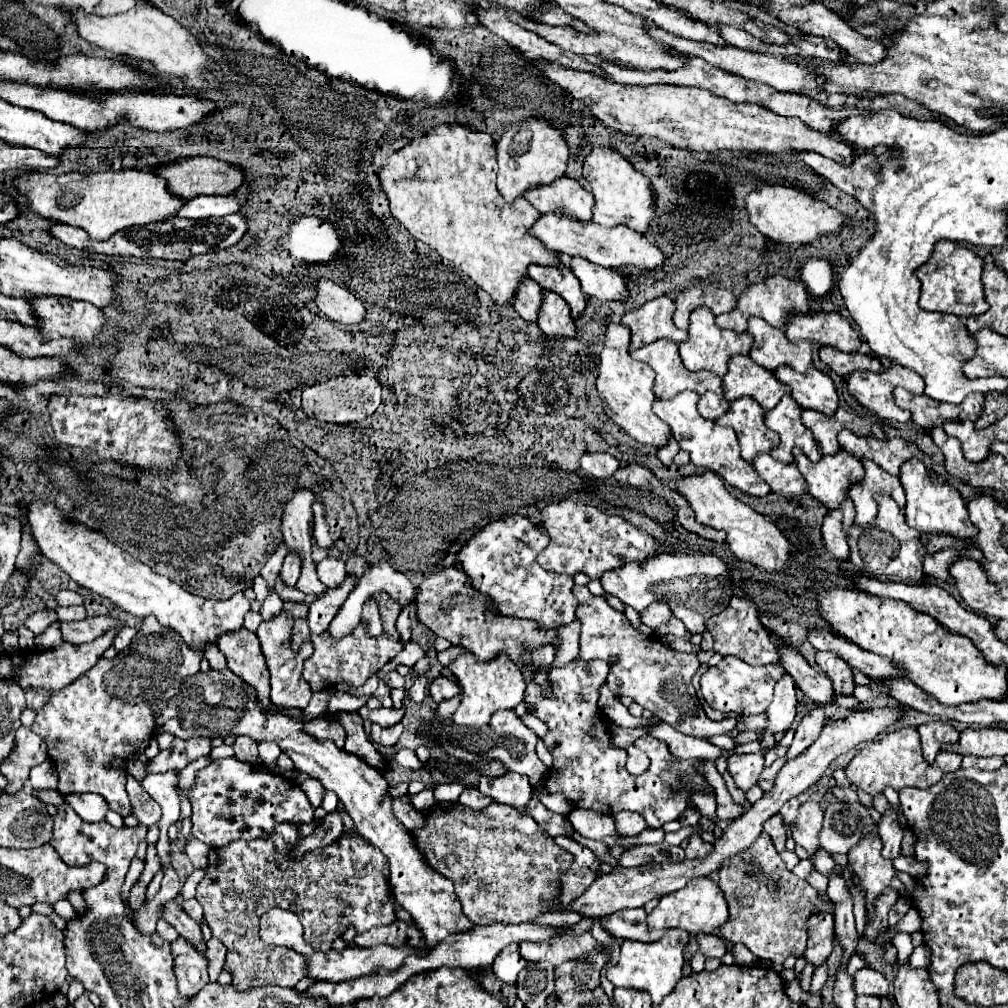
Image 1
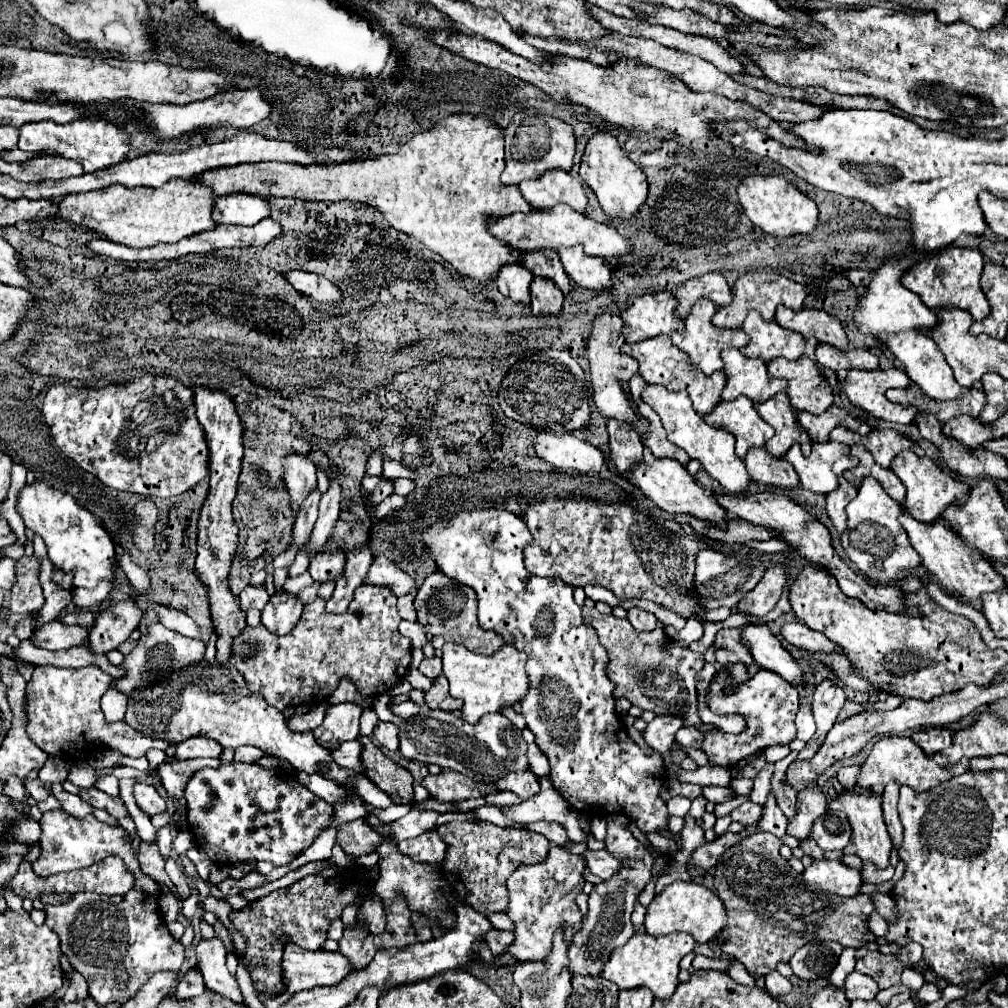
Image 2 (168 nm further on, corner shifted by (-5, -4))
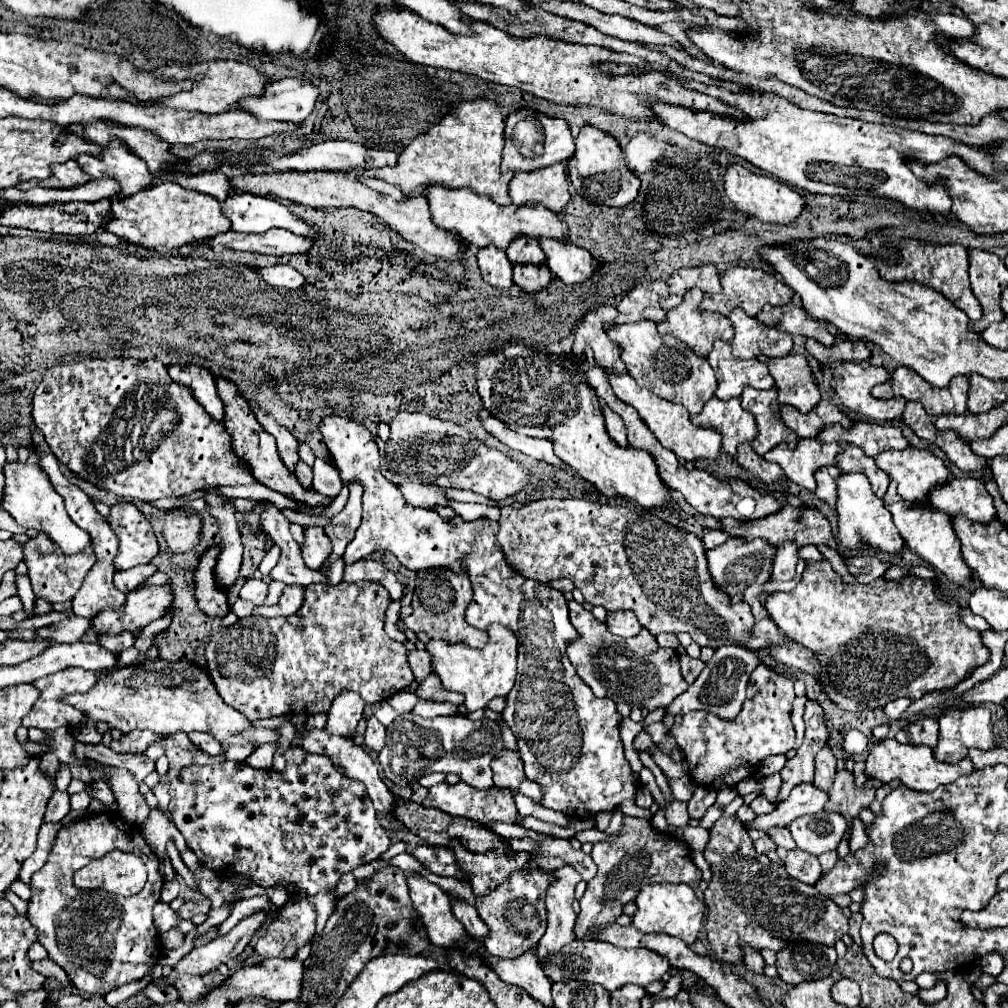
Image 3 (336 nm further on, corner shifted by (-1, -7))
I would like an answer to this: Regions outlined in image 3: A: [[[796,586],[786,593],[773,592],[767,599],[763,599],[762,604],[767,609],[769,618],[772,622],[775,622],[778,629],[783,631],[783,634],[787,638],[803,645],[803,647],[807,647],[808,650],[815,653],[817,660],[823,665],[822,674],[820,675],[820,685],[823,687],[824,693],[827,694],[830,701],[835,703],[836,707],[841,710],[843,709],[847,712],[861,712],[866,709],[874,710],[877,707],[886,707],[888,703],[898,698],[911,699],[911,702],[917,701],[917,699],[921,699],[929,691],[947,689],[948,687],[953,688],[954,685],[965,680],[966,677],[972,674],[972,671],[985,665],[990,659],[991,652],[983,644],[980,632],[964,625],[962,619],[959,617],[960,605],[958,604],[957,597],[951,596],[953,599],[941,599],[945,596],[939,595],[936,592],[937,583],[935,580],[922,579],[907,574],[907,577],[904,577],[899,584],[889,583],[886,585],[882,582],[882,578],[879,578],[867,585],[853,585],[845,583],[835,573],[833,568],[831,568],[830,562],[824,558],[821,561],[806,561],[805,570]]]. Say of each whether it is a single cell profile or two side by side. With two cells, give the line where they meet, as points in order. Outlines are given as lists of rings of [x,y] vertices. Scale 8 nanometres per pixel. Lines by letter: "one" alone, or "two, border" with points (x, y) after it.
A: one

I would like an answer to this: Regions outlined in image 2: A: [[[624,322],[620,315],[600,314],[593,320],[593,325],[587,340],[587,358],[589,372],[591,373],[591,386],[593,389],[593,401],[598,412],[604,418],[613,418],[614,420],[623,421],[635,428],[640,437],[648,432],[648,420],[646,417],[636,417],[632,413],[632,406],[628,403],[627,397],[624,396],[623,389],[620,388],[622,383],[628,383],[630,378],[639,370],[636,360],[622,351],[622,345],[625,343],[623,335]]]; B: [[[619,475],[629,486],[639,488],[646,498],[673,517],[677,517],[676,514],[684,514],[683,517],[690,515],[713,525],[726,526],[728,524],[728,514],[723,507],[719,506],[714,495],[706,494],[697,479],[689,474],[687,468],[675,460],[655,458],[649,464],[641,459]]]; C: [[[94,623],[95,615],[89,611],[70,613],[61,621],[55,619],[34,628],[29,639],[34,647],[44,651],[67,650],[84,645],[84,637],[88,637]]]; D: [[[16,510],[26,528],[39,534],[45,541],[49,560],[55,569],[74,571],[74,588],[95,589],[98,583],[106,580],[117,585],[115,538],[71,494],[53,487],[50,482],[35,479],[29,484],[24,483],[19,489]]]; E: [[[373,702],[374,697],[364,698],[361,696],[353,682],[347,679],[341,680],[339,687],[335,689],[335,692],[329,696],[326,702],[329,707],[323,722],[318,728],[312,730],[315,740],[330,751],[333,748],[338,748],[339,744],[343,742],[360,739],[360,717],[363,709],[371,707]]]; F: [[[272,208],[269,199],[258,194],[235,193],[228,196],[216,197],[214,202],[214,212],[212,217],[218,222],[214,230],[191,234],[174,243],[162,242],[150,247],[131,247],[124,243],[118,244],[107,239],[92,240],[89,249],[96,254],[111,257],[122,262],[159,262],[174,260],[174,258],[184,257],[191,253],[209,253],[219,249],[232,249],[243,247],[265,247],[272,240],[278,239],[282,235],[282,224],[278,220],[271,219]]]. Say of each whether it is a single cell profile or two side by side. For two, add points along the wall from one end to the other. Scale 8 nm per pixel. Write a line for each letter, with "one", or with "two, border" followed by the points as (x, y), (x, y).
A: one
B: one
C: two, border (61, 621), (84, 626), (88, 629)
D: one
E: two, border (329, 706), (337, 702), (355, 701), (364, 708)
F: two, border (269, 217), (261, 219), (250, 226), (218, 224)

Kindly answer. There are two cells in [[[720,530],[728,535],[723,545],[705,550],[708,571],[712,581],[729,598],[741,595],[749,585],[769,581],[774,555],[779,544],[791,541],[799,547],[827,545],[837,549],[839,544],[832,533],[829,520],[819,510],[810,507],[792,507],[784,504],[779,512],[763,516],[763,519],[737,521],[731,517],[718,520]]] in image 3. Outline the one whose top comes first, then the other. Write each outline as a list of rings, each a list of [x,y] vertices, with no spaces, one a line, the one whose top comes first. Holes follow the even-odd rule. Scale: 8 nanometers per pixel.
[[[784,504],[779,512],[773,515],[763,516],[763,519],[751,521],[737,521],[731,517],[718,520],[720,530],[725,532],[728,537],[743,538],[745,540],[763,539],[774,544],[775,548],[779,544],[791,541],[799,547],[806,545],[827,545],[831,549],[837,549],[839,544],[832,533],[829,520],[824,517],[819,510],[810,507],[792,507]]]
[[[728,537],[723,545],[705,550],[708,560],[708,571],[712,581],[720,591],[729,598],[741,595],[749,585],[759,585],[769,581],[770,571],[774,563],[776,548],[763,539],[745,540],[743,538]]]

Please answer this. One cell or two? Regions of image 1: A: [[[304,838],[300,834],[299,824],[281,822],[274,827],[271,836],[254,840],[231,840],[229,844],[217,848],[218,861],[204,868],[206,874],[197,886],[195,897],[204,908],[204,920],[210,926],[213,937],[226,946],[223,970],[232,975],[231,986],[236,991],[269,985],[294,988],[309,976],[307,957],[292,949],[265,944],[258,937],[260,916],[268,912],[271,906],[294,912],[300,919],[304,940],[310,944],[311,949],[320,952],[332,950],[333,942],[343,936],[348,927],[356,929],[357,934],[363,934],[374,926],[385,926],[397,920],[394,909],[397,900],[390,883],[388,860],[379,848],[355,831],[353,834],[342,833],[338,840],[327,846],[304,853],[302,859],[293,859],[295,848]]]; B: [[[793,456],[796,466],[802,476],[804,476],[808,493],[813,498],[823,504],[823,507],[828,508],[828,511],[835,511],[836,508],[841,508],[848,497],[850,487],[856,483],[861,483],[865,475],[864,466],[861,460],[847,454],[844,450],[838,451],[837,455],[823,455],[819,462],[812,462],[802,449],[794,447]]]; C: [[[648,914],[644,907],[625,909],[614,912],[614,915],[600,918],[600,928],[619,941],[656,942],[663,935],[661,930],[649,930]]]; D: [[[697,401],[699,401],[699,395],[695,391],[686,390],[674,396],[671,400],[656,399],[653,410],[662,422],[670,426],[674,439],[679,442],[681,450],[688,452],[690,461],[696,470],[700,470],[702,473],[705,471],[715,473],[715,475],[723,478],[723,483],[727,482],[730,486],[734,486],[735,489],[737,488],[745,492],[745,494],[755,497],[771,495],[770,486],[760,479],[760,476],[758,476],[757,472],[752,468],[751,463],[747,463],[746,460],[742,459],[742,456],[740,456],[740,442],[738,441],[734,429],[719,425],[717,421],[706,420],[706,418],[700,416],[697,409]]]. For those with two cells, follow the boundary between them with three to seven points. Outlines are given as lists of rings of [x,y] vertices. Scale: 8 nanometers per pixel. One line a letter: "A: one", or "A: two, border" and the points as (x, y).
A: one
B: one
C: one
D: one

